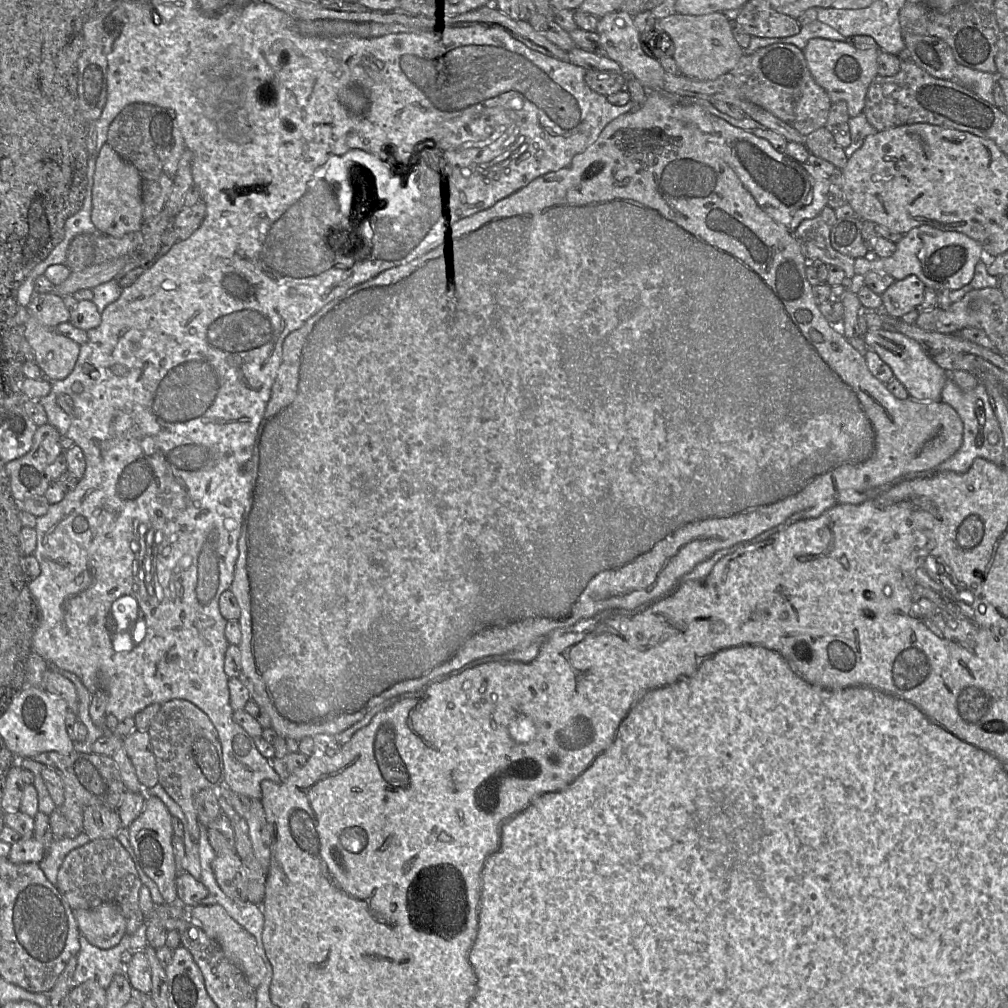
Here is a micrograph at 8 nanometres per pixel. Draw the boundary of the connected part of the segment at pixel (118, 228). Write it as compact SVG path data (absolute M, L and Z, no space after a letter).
M108 143L103 145L96 160L91 220L98 234L112 237L140 231L144 222L141 175L135 166L125 161Z

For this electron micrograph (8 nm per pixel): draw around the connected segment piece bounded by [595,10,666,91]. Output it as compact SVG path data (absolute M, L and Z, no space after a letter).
M616 11L599 18L596 32L604 50L604 55L617 62L628 74L636 78L647 90L663 91L665 69L658 59L647 54L640 41L640 32L634 25L633 17L624 11Z

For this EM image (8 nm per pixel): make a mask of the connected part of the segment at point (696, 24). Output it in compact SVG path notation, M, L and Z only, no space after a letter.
M722 12L691 16L675 13L657 20L656 27L666 32L674 45L673 59L680 73L697 80L714 80L735 68L744 49L735 40L732 22Z

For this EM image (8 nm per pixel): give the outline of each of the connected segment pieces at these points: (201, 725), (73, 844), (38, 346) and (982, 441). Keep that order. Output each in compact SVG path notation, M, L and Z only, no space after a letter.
M173 699L160 705L147 731L156 758L159 784L182 809L192 840L198 843L198 815L193 797L203 789L217 791L224 781L222 748L209 717L189 701Z
M85 831L75 838L54 839L37 865L42 869L46 878L56 886L58 871L66 855L90 840Z
M34 291L30 303L26 307L30 318L23 326L23 333L34 351L35 363L48 380L65 379L75 367L80 352L80 345L56 332L55 328L60 323L69 322L70 311L65 306L62 297L55 292L37 293Z
M948 379L942 392L941 401L951 406L963 422L963 441L958 451L949 459L938 465L936 471L966 472L976 458L984 458L998 466L1003 465L1004 440L1002 431L990 404L987 389L979 383L970 391L963 391L952 380Z

